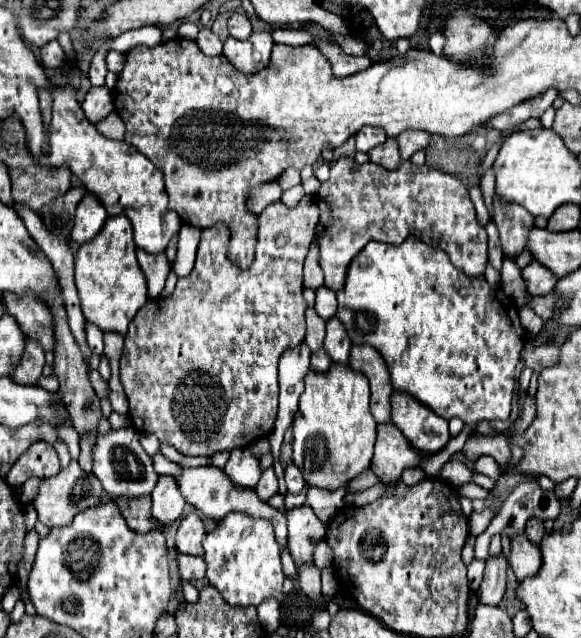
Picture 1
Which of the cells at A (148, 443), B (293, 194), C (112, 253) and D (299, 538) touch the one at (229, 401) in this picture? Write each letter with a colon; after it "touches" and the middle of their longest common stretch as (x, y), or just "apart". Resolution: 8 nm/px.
A: touches (151, 434)
B: touches (294, 205)
C: touches (132, 319)
D: apart

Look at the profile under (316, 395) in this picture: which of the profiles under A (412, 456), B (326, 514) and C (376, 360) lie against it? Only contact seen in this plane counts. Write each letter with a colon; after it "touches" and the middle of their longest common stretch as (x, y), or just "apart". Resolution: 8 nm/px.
A: touches (374, 446)
B: touches (328, 490)
C: touches (369, 389)

